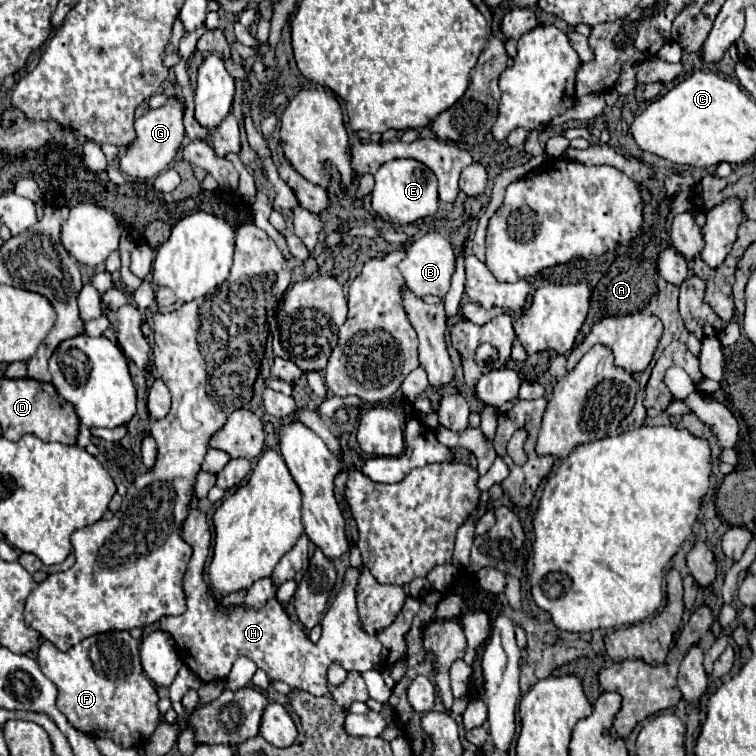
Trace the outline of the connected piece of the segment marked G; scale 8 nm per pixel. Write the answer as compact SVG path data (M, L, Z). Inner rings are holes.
M171 96L165 106L143 114L139 120L135 120L135 130L137 130L135 142L127 150L121 152L121 170L135 178L155 178L175 160L175 154L185 138L181 98Z

